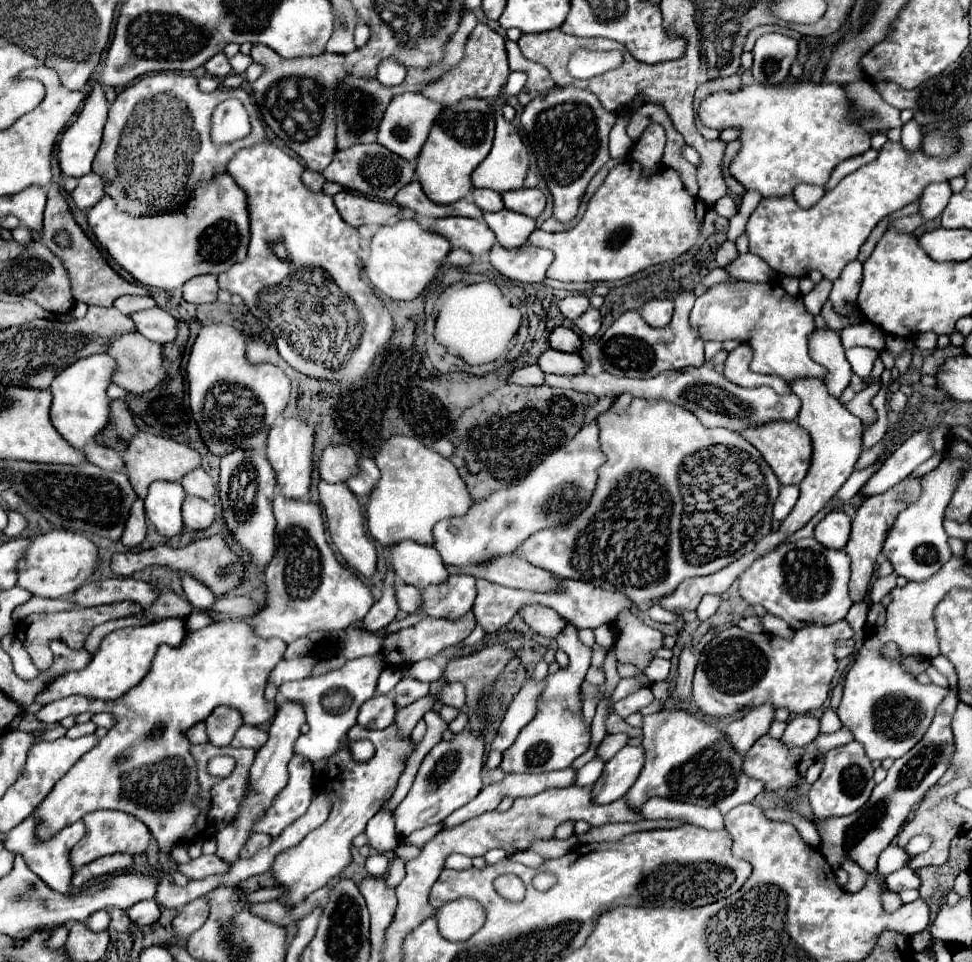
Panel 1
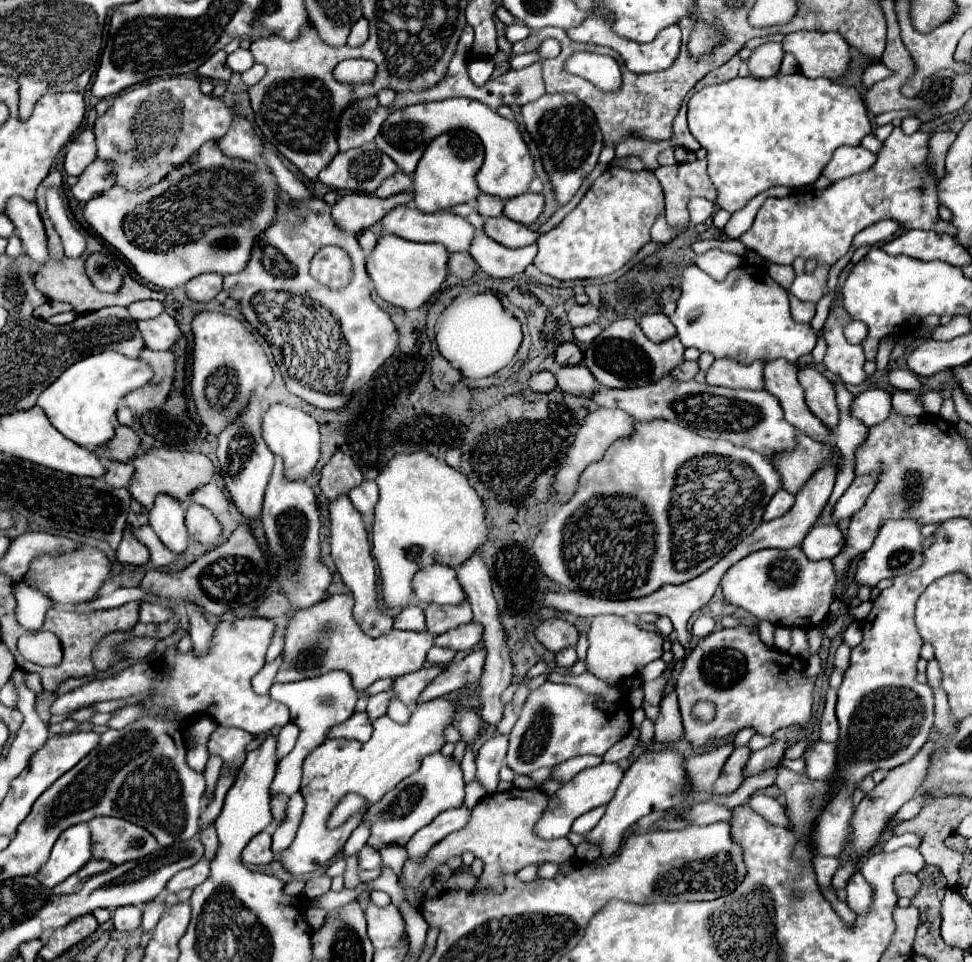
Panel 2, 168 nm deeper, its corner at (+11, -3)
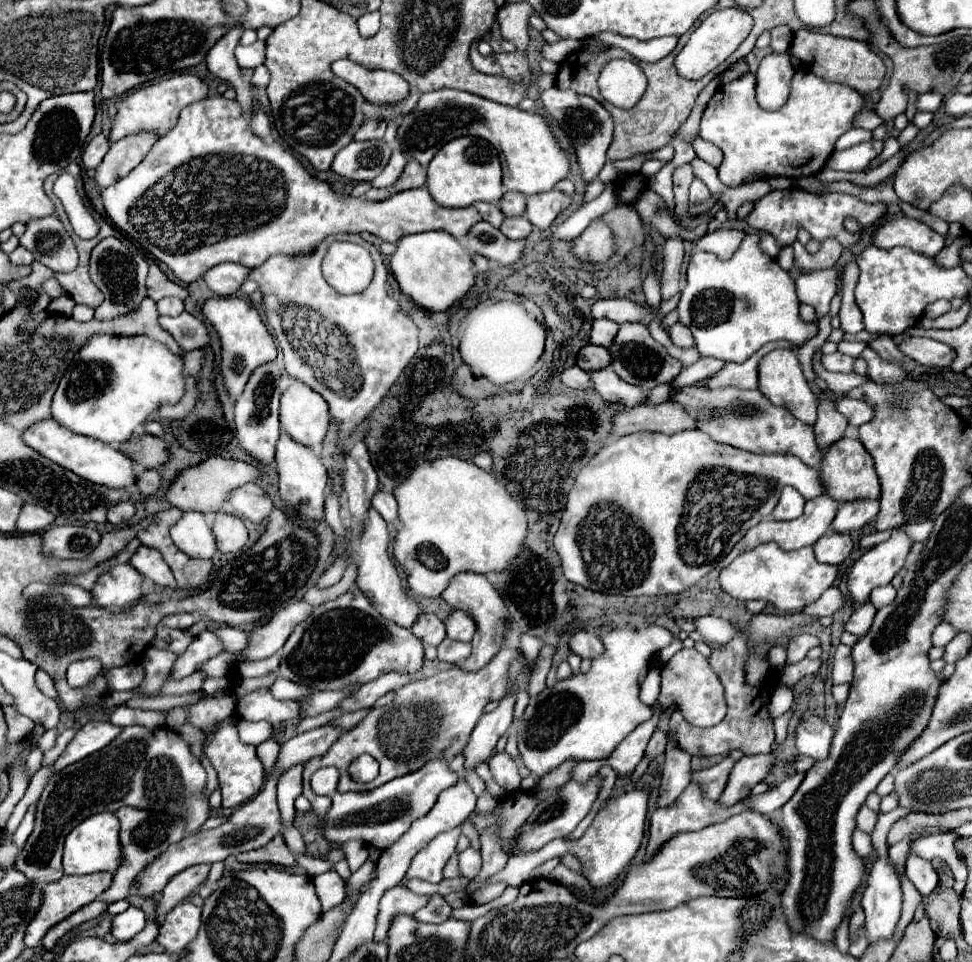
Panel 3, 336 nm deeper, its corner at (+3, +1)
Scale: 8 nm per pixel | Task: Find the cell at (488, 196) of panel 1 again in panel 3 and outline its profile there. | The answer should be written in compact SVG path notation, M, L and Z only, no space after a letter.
M505 192L499 206L505 216L521 216L525 210L525 196L519 192Z

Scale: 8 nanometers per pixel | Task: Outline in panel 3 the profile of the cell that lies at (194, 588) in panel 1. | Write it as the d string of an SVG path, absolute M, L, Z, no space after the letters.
M217 626L213 634L221 640L225 652L239 652L247 644L247 634L235 626Z

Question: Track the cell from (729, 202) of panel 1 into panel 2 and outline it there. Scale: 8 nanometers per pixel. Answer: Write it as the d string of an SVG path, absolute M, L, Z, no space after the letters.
M691 198L687 204L687 210L691 214L691 224L703 224L707 218L713 216L715 204L707 198Z

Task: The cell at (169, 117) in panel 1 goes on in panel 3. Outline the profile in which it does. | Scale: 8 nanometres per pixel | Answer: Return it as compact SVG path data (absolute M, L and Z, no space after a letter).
M193 73L176 74L171 78L159 80L151 86L129 92L123 100L117 102L117 116L111 124L109 142L117 142L125 136L137 134L137 132L149 132L149 134L155 134L157 138L165 136L171 128L175 128L175 124L179 120L179 112L185 106L207 98L207 92L209 92L207 84Z

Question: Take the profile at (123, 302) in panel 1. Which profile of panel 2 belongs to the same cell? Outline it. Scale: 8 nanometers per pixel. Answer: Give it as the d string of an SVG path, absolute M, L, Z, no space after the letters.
M143 300L143 302L133 302L131 306L127 306L127 310L135 320L145 320L159 316L163 312L163 304L157 300Z

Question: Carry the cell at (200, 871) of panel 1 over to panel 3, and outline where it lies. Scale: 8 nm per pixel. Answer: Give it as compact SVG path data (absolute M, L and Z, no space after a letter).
M197 864L195 868L185 868L183 872L179 872L179 876L175 876L175 880L171 880L171 884L167 884L167 888L163 890L163 898L157 906L157 920L163 920L163 916L175 904L189 898L207 880L209 870L209 864Z

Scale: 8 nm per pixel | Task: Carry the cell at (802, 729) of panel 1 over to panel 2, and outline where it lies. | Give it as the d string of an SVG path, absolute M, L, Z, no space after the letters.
M783 740L779 742L773 742L771 746L763 748L763 750L757 750L757 752L751 752L747 764L745 764L745 770L743 770L743 776L749 778L749 776L755 776L759 772L763 772L765 768L771 768L779 762L779 758L783 756L787 744Z

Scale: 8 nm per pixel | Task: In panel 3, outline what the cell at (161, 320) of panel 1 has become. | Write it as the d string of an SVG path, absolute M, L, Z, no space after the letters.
M183 312L181 316L159 316L159 326L167 330L181 350L197 350L209 344L209 334L203 322L199 322L193 314Z

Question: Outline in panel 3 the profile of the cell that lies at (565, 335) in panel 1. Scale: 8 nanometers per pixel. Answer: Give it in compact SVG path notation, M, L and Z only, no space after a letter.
M587 344L587 346L583 346L583 348L579 350L575 362L577 362L577 366L579 366L581 370L589 372L589 370L595 370L595 368L605 368L605 366L609 366L611 358L607 356L607 350L605 350L605 348L595 346L595 344Z

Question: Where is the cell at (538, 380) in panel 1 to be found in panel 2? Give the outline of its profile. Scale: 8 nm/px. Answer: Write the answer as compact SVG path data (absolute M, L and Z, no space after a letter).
M537 372L531 376L529 386L535 392L551 392L557 388L557 380L555 380L553 372Z

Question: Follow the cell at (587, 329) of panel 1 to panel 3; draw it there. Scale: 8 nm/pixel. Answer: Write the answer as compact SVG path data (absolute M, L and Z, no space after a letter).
M593 320L591 344L597 344L597 346L611 344L611 338L615 338L617 330L619 330L619 324L615 324L611 320Z

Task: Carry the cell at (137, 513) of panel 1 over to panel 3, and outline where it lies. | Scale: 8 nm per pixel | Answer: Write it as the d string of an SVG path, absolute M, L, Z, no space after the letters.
M139 546L137 552L131 556L131 566L137 568L145 578L157 582L159 586L175 586L175 578L169 570L169 566L165 564L163 556L159 550L149 548L149 546Z

